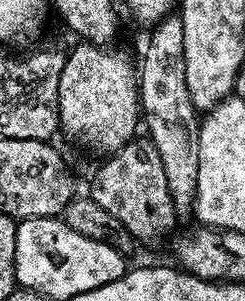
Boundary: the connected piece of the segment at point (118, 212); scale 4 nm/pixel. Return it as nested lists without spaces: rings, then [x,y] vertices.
[[[137,138],[101,163],[104,164],[92,179],[90,198],[102,205],[106,213],[118,217],[133,240],[152,243],[155,239],[166,238],[168,234],[171,236],[177,230],[178,216],[170,197],[170,185],[166,185],[166,169],[162,169],[162,157],[158,157],[158,149],[151,139]]]

